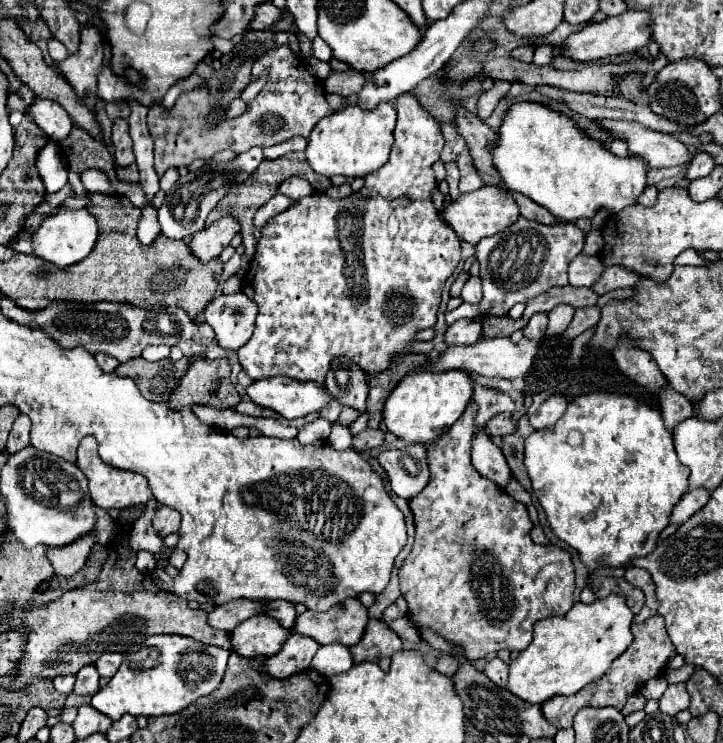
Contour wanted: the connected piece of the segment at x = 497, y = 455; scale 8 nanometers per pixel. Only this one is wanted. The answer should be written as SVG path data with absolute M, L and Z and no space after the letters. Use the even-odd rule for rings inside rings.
M485 431L478 432L472 439L471 463L480 475L494 481L498 487L508 487L512 471L506 463L502 449L491 441Z

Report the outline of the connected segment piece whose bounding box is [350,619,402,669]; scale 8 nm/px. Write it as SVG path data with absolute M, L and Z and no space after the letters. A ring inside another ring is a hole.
M370 619L360 643L350 647L354 663L380 661L382 669L388 669L392 653L402 649L400 637L380 619Z

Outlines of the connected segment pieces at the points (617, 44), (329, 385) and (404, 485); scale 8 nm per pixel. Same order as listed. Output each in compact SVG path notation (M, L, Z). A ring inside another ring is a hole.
M628 9L622 15L616 17L608 17L606 21L600 23L588 23L582 31L570 35L564 45L562 45L562 53L574 61L590 61L590 59L600 59L600 57L616 57L622 53L634 53L640 51L642 47L648 45L648 41L652 39L652 19L650 19L650 11L642 9Z
M348 361L338 369L330 369L326 375L326 389L342 405L356 407L362 413L366 411L368 397L366 373L354 361Z
M424 445L382 451L378 455L378 463L388 473L392 491L402 499L410 499L412 495L418 495L420 489L428 483Z

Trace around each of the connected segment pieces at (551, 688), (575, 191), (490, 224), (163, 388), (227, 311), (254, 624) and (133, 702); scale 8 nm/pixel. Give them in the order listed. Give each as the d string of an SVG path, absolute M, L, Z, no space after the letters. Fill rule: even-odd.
M618 593L618 595L600 597L590 605L578 601L566 615L556 615L556 617L538 621L534 625L532 643L528 645L528 649L520 651L516 661L510 663L508 689L514 695L518 695L520 699L524 699L526 703L534 705L534 703L544 703L554 695L572 695L572 693L580 691L582 687L586 687L588 683L598 681L602 675L606 675L612 661L618 659L632 645L632 639L634 639L634 635L630 631L632 619L634 619L634 613L626 605L626 597L622 593Z
M522 101L514 103L502 119L502 125L496 133L496 141L488 145L492 161L510 191L518 191L532 201L546 207L554 217L562 221L574 223L578 217L592 219L598 209L606 209L610 213L618 213L620 209L634 205L638 195L648 185L648 163L638 155L618 157L610 149L604 147L602 141L592 139L576 121L564 113L550 109L538 101Z
M484 185L472 193L464 193L444 209L444 221L456 231L456 235L460 239L464 239L472 245L476 245L484 237L492 237L492 235L504 231L518 217L520 217L520 213L518 213L518 205L516 205L514 197L500 185Z
M136 357L126 363L120 363L116 367L116 375L136 379L146 399L152 399L156 403L166 403L170 399L170 393L176 389L182 375L186 373L188 365L190 365L190 357L182 357L180 361L172 361L168 357L156 363Z
M238 291L212 299L204 309L204 317L224 349L240 349L252 337L258 305Z
M256 615L232 631L232 649L246 657L272 657L290 635L292 629L286 629L280 621L268 615Z
M154 635L148 637L140 649L124 653L124 661L116 675L92 697L92 707L112 721L124 713L134 717L170 715L186 709L200 697L210 695L222 683L230 651L214 645L204 645L192 637L182 635Z

